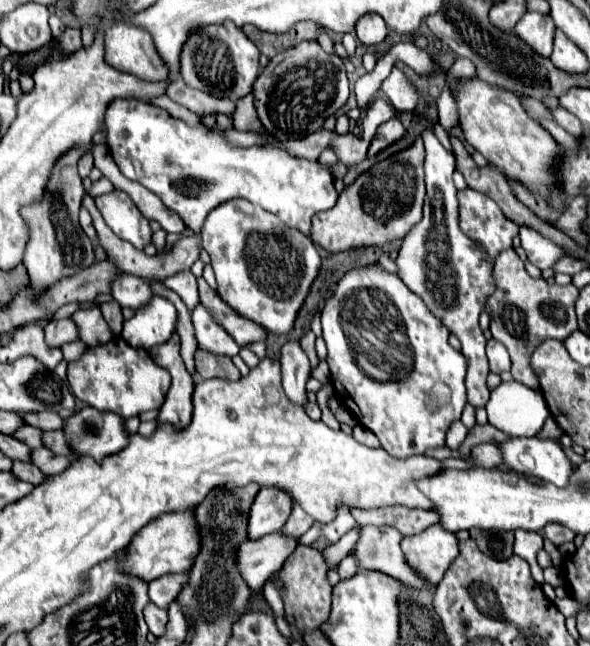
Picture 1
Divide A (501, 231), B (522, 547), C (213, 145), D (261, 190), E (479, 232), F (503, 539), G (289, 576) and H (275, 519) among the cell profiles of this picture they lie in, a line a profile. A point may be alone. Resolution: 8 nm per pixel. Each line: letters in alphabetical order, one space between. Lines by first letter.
A E
B
C D
F
G
H

